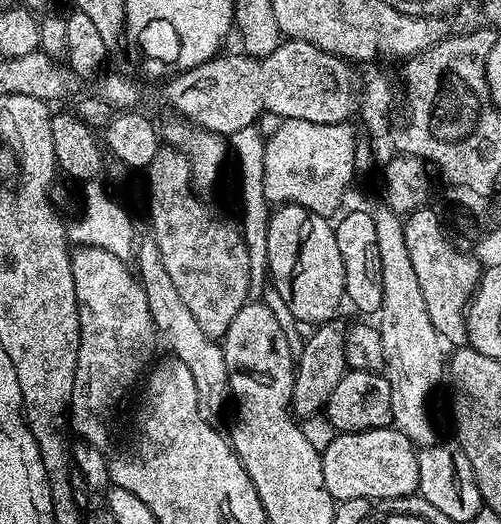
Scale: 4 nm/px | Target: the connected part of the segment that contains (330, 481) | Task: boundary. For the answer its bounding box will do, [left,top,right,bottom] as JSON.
[321,427,418,503]

